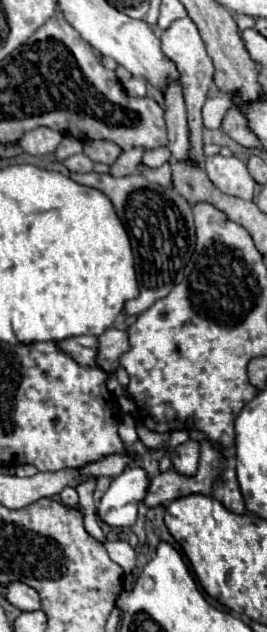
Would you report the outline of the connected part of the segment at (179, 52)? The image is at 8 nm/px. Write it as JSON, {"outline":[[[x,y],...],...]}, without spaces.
{"outline":[[[181,18],[175,20],[163,34],[161,34],[161,48],[167,58],[171,58],[179,72],[181,72],[181,86],[183,86],[183,96],[185,96],[185,106],[187,106],[187,118],[189,118],[189,128],[191,128],[191,158],[203,166],[203,122],[201,122],[201,108],[203,102],[207,100],[207,90],[213,84],[213,62],[205,52],[205,44],[199,36],[197,26],[193,24],[191,18]]]}

